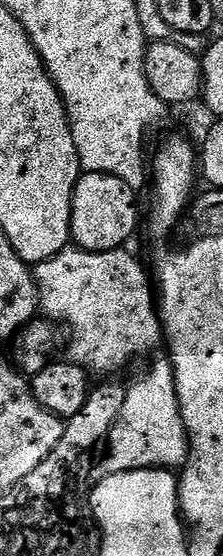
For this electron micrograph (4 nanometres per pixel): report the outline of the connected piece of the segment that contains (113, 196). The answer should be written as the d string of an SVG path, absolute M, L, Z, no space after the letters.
M83 173L71 193L71 241L90 253L124 248L139 225L137 190L125 179L104 173Z

